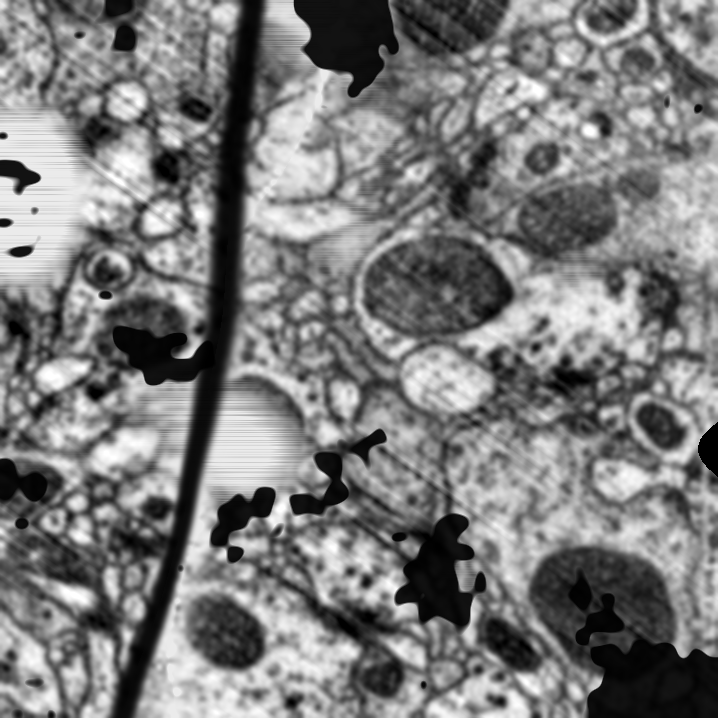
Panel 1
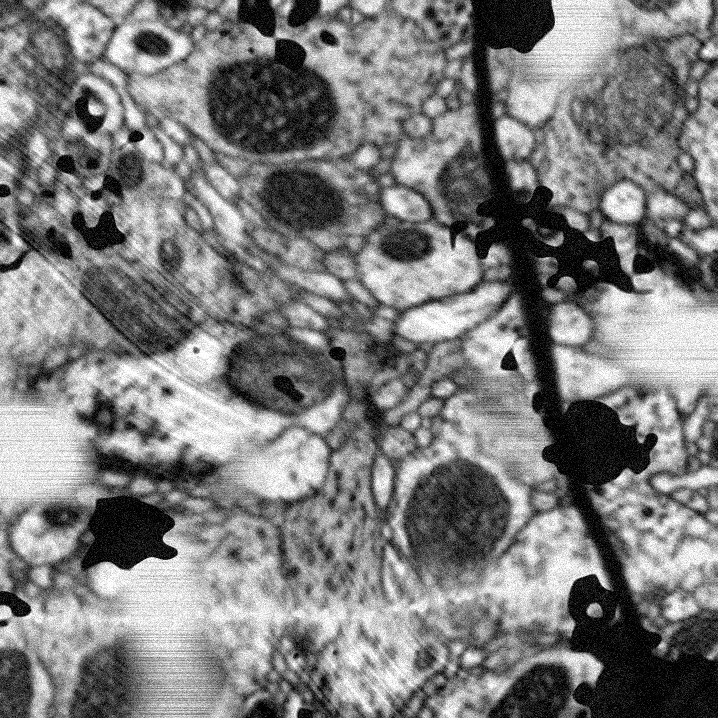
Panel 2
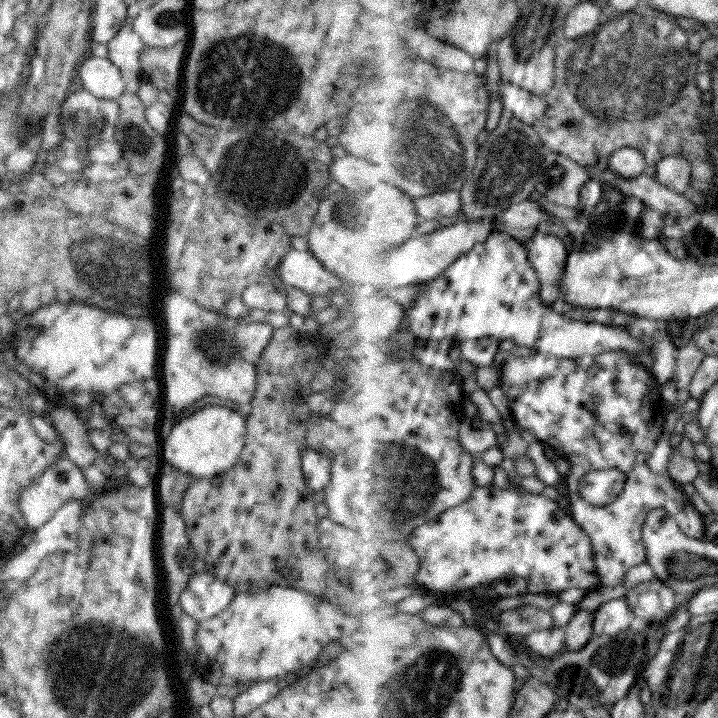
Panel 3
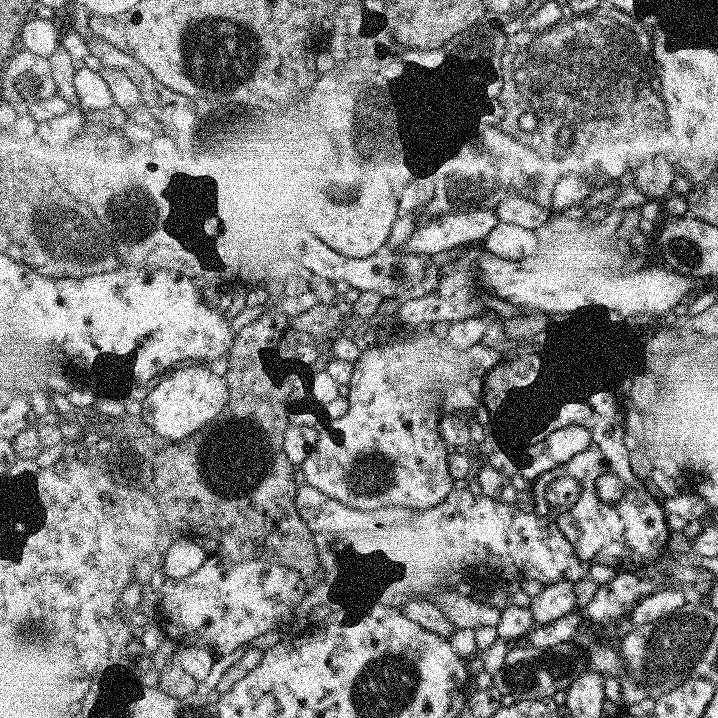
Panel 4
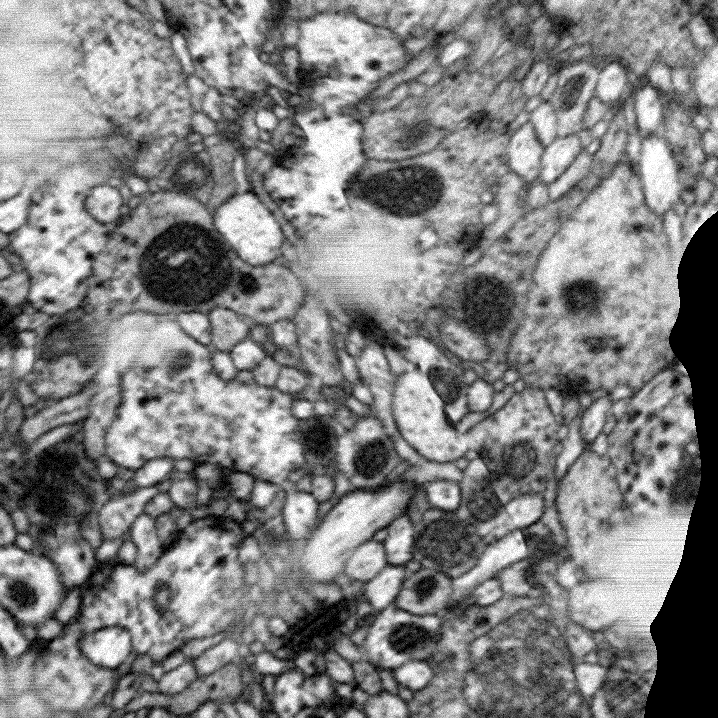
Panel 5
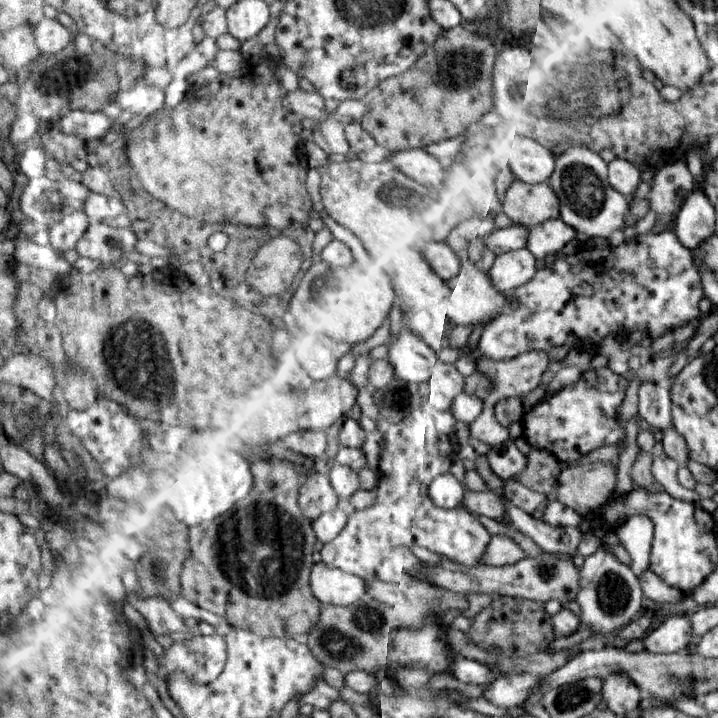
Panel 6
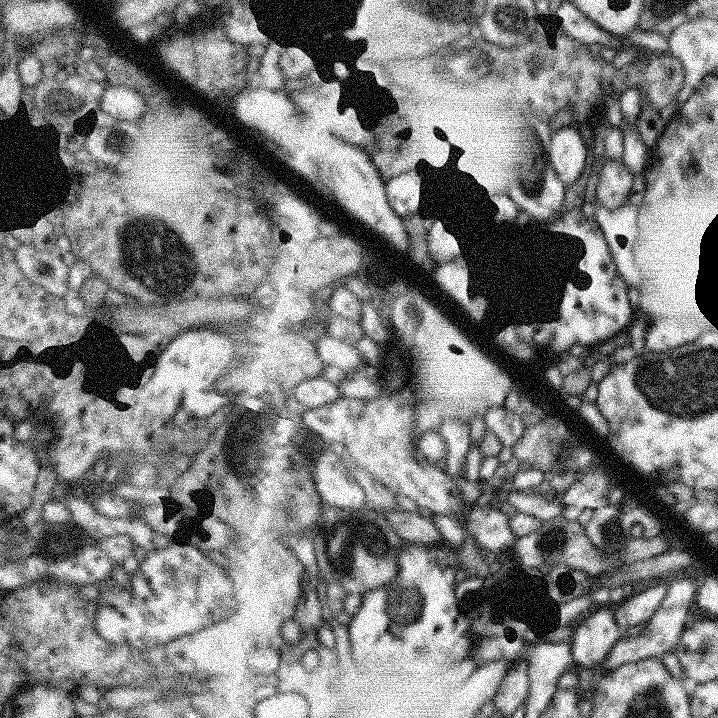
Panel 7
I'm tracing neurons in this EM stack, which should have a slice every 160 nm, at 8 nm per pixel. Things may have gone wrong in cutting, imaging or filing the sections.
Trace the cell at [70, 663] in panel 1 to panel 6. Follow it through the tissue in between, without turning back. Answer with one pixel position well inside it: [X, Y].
[620, 695]

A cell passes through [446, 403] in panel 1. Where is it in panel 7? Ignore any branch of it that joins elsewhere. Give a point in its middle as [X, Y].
[192, 365]

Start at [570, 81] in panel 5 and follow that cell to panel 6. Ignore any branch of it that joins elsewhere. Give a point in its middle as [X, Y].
[46, 202]

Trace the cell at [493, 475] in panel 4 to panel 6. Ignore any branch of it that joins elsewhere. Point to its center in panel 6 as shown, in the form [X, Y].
[553, 539]

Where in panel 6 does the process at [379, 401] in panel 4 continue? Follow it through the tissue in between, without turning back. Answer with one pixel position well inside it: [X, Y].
[387, 543]

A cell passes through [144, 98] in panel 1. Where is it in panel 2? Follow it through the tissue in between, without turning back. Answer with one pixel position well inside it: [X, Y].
[625, 203]

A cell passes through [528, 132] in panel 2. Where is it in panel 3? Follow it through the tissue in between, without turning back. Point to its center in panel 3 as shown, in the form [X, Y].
[530, 109]

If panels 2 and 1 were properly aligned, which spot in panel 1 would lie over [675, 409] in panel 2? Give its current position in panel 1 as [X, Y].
[70, 295]

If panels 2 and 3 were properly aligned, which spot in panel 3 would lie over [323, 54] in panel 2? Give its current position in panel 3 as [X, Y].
[281, 23]

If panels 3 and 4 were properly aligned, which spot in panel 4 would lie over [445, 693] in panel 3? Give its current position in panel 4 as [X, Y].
[408, 686]

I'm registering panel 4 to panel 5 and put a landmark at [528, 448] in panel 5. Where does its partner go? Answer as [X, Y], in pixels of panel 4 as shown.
[377, 96]

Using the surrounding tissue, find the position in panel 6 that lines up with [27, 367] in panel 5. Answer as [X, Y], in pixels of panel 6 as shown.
[399, 638]

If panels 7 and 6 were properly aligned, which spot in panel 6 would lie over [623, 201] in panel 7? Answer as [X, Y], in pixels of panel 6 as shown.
[697, 209]

